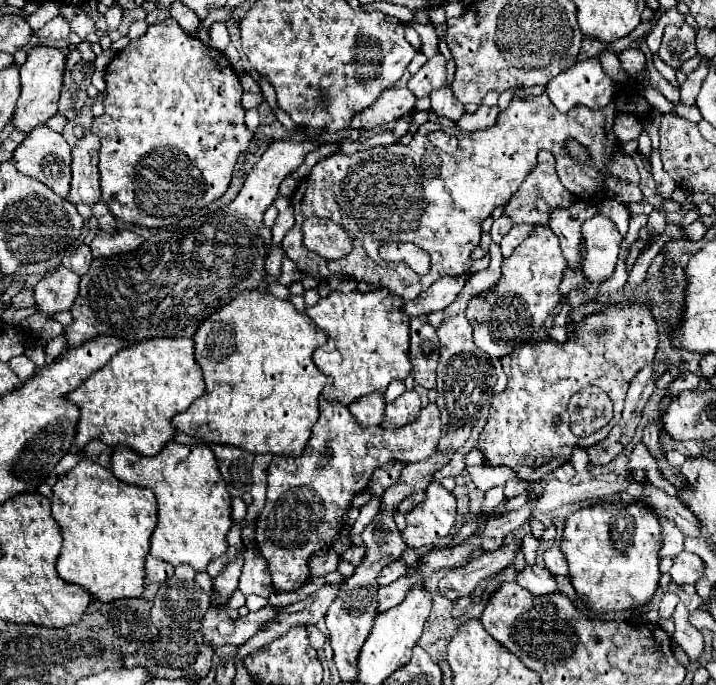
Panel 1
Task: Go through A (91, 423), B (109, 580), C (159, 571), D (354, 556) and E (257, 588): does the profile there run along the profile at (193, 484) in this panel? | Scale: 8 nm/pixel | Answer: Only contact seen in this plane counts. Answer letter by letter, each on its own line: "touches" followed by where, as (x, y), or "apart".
A: touches (140, 453)
B: touches (155, 499)
C: touches (161, 559)
D: apart
E: apart

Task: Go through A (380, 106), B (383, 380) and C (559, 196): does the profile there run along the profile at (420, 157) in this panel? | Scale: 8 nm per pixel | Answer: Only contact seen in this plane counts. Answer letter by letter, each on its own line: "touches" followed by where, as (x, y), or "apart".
A: apart
B: touches (392, 293)
C: touches (555, 170)

